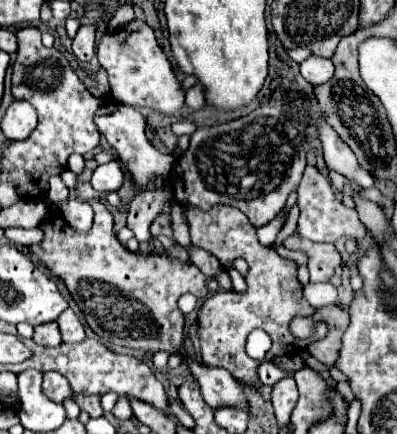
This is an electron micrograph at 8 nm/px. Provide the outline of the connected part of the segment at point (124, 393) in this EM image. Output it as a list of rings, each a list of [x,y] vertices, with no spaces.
[[[85,339],[85,341],[75,343],[75,345],[61,343],[59,347],[39,347],[31,341],[31,351],[33,351],[31,369],[39,369],[43,373],[49,369],[59,371],[69,381],[73,393],[103,395],[103,393],[113,391],[121,397],[143,399],[143,403],[151,403],[153,407],[159,407],[159,411],[171,415],[167,393],[165,393],[161,381],[151,373],[151,369],[143,361],[139,361],[131,355],[113,353],[97,339]]]

